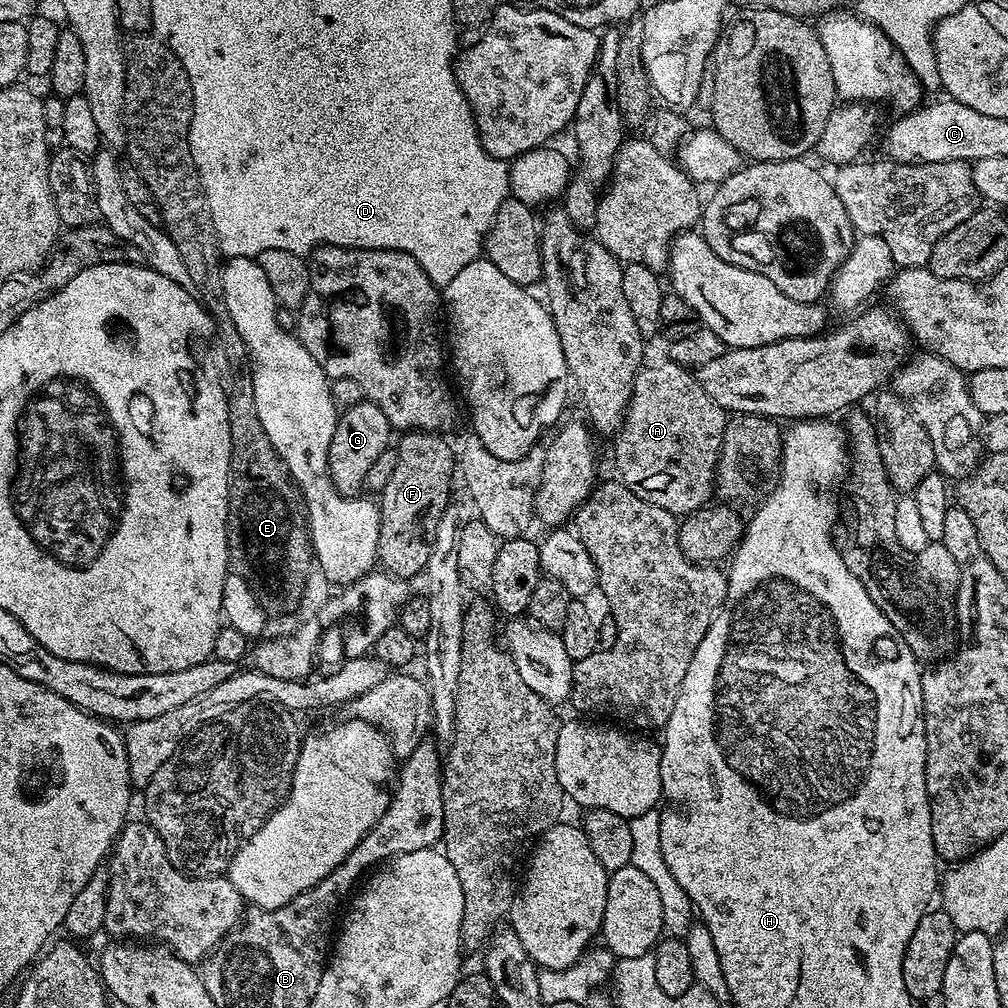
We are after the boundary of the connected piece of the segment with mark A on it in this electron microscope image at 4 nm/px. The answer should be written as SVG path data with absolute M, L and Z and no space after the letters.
M663 362L641 367L632 383L632 397L624 412L624 422L614 437L619 483L626 485L638 498L662 506L662 510L683 518L705 507L713 499L716 487L716 464L719 462L724 428L729 417L723 408L702 390L695 375L680 364Z

